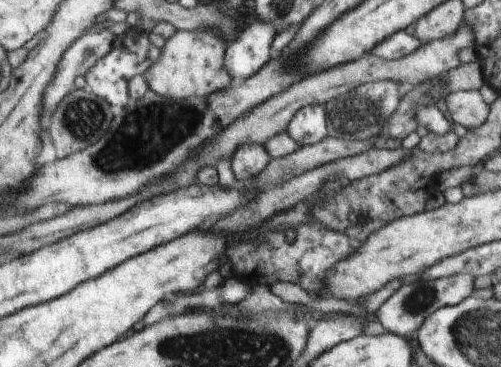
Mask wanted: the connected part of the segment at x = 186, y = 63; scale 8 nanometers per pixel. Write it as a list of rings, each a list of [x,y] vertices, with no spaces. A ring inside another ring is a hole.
[[[176,29],[175,34],[161,49],[161,58],[157,58],[157,62],[153,62],[149,70],[145,70],[145,82],[149,90],[160,97],[187,99],[207,97],[213,92],[224,89],[232,80],[224,66],[224,58],[227,56],[224,40],[213,30]]]

